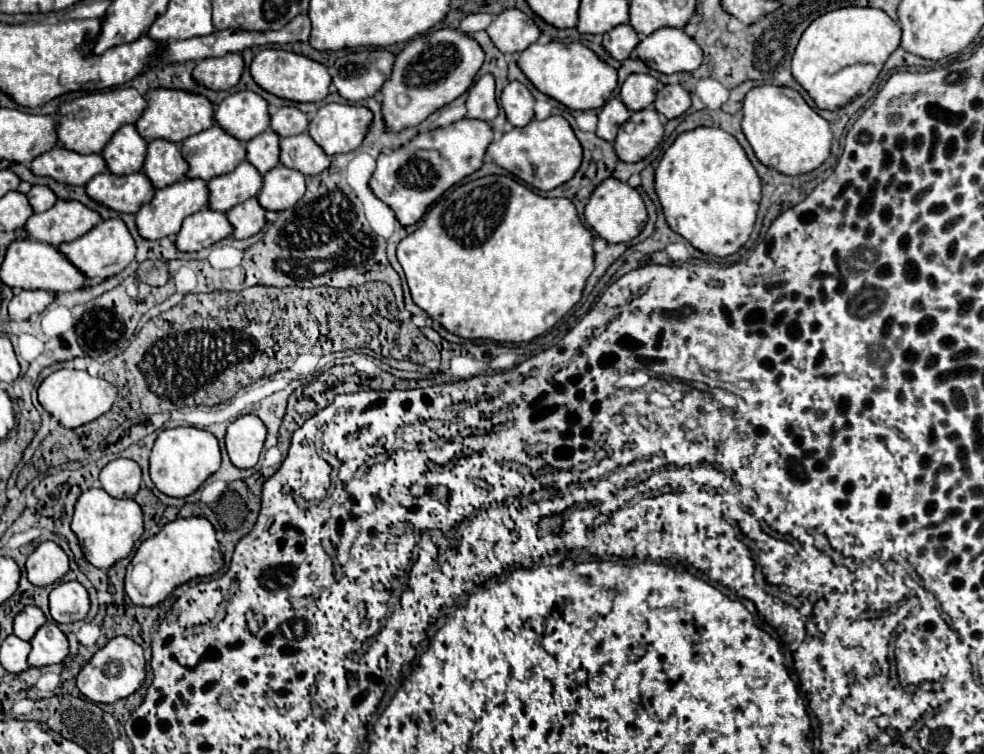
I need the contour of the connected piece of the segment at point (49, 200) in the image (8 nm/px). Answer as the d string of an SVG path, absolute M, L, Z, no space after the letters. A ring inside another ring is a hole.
M32 186L32 190L26 194L30 206L34 212L44 212L52 208L52 204L58 200L56 194L48 186Z

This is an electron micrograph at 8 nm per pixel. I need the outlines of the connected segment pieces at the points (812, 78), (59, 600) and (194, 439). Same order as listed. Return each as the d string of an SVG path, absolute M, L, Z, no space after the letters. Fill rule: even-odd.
M838 8L818 16L800 38L792 56L792 76L810 94L814 104L822 110L836 110L850 104L856 96L866 94L876 82L888 56L900 46L900 26L878 8Z
M62 582L50 592L50 614L58 624L84 620L88 610L90 596L80 582Z
M194 426L162 430L150 454L150 478L166 496L190 496L220 468L220 446L214 434Z

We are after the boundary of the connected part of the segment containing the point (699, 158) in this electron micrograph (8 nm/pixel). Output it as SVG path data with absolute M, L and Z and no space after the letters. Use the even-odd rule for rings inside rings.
M694 128L680 134L656 168L656 194L668 226L694 248L730 256L750 238L758 216L762 184L744 148L722 128Z

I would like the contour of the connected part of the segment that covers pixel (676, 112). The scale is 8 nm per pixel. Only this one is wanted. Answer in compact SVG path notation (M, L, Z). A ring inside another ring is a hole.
M668 84L658 92L654 108L668 120L678 118L690 108L690 94L680 84Z

